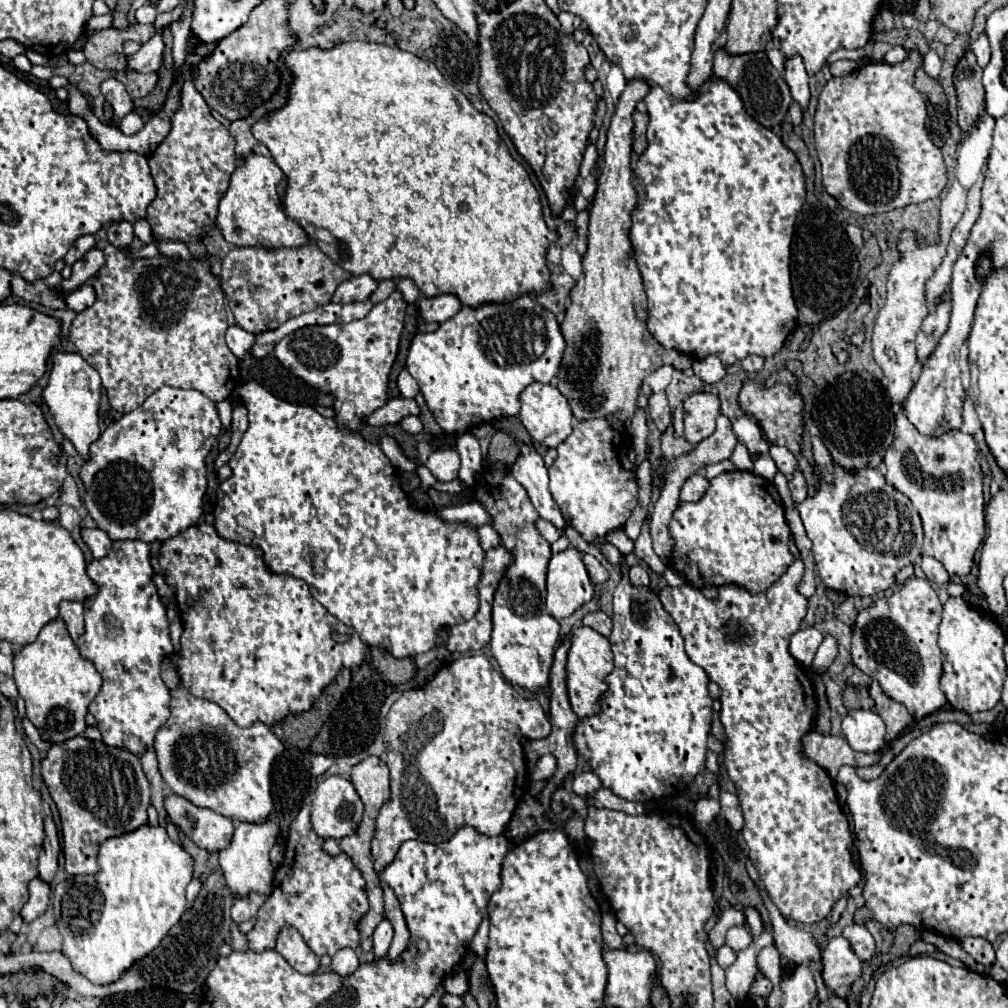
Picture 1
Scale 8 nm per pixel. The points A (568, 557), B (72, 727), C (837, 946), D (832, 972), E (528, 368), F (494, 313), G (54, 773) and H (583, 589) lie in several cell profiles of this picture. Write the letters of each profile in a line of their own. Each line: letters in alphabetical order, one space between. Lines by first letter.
A H
B
C D
E F
G

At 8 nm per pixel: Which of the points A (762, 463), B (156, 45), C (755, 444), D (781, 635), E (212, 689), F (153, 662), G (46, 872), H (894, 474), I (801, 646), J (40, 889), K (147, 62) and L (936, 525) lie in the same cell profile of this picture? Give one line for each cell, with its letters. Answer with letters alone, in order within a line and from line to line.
A
B K
C
D
E
F
G
H L
I
J

